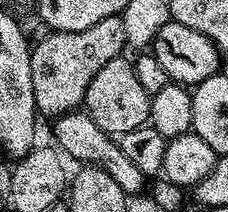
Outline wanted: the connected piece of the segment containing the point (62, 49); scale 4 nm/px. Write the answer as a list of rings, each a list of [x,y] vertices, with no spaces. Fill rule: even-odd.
[[[117,16],[98,20],[94,28],[82,32],[48,32],[40,43],[31,47],[32,83],[36,108],[41,115],[59,116],[71,114],[83,107],[86,88],[94,80],[94,72],[110,60],[125,53],[128,37],[124,31],[124,19]]]

